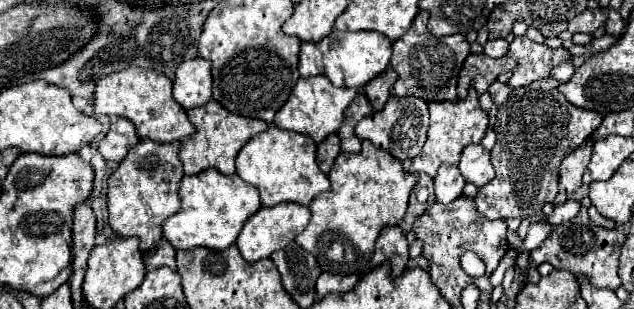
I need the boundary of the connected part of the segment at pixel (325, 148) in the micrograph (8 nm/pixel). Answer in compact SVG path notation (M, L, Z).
M331 134L321 144L317 144L317 164L319 164L323 174L327 174L331 170L339 152L341 152L341 148L339 148L339 136L337 134Z

